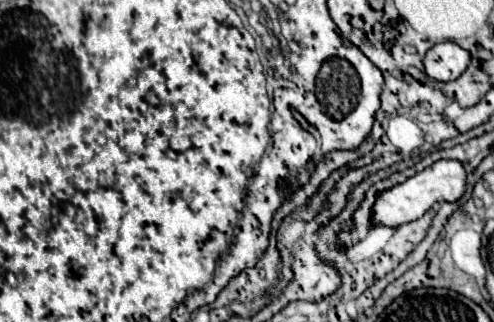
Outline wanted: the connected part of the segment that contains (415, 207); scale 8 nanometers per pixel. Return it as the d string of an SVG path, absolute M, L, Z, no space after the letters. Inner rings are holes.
M436 161L432 167L408 177L404 183L394 185L392 189L384 189L376 195L370 223L382 227L400 227L404 223L420 219L436 201L456 201L462 197L466 185L466 171L460 161Z

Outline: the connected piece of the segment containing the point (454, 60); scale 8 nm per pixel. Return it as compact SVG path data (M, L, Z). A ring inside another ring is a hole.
M438 43L424 57L426 75L436 81L458 79L470 63L470 53L456 43Z

